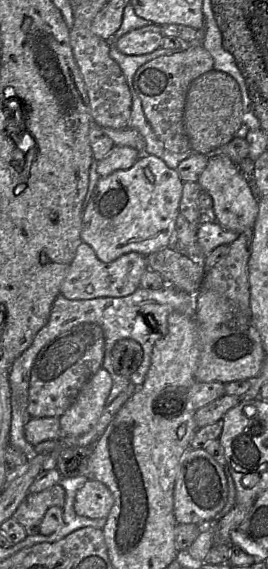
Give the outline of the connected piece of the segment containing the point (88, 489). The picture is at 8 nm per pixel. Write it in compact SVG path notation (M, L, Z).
M88 480L76 493L74 510L77 515L95 519L107 518L114 504L109 488L96 480Z

